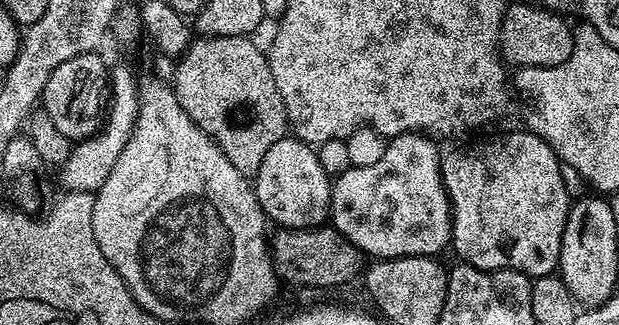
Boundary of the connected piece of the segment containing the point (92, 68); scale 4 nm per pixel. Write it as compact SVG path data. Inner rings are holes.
M97 52L76 55L76 59L68 59L68 63L60 63L56 71L52 71L52 79L42 92L40 102L48 118L52 119L56 131L66 135L74 143L94 136L104 124L104 114L108 109L108 90L112 81L108 76L108 65L98 58Z

